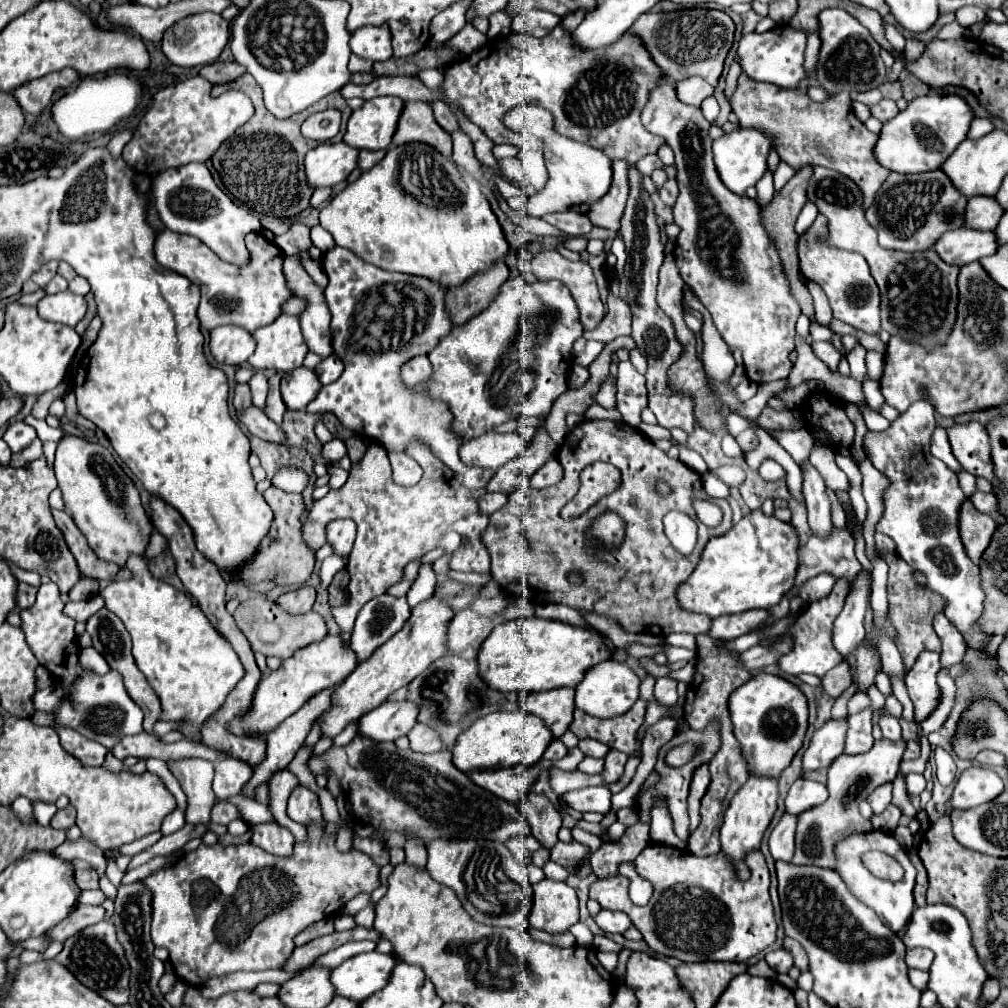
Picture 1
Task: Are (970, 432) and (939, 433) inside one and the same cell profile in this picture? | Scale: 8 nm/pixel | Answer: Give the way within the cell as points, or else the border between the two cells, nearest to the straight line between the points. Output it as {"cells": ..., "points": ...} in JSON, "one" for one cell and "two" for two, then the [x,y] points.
{"cells":"two","points":[[947,430],[948,440],[952,449],[952,454],[954,454],[956,460],[958,460],[958,462],[960,463],[961,469]]}

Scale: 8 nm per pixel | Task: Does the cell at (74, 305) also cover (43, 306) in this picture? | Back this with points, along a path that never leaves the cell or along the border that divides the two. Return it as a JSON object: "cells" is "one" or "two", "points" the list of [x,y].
{"cells":"one","points":[[46,301]]}

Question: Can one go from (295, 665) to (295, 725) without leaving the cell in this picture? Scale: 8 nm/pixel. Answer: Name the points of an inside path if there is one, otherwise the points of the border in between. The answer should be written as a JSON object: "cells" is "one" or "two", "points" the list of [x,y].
{"cells":"two","points":[[265,737],[286,718],[293,716],[311,697],[317,696],[324,690],[332,690]]}

